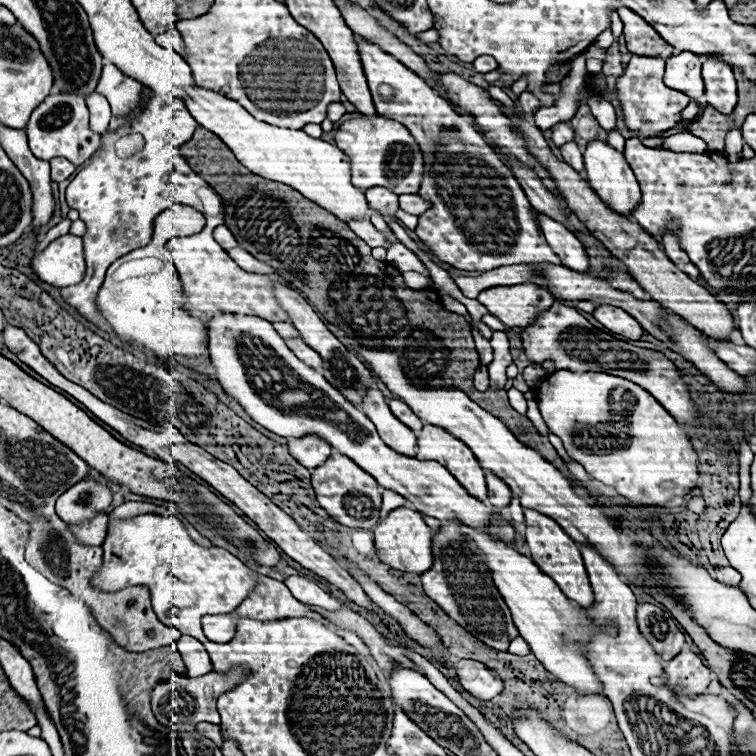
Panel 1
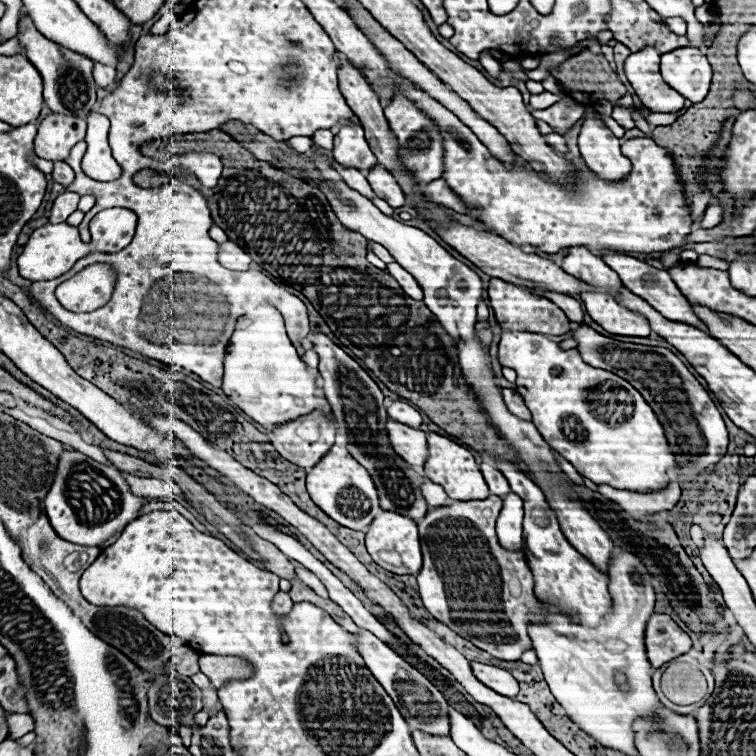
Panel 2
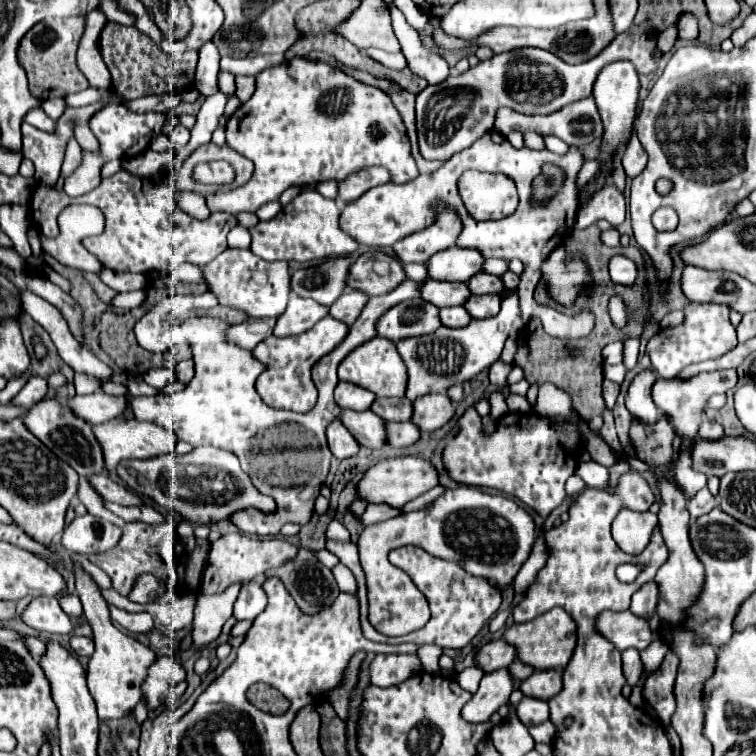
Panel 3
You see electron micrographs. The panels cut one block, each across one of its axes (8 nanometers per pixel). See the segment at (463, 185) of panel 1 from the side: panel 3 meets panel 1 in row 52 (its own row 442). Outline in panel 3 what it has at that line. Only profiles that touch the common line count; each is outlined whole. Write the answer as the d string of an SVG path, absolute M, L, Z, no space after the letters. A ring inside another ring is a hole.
M346 410L342 414L342 422L350 430L350 434L360 442L360 446L372 448L372 450L386 446L386 440L388 440L386 420L382 420L372 410L366 410L366 412Z

